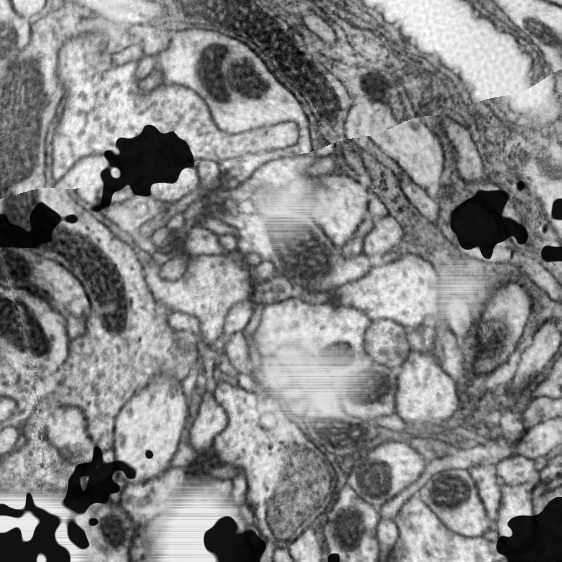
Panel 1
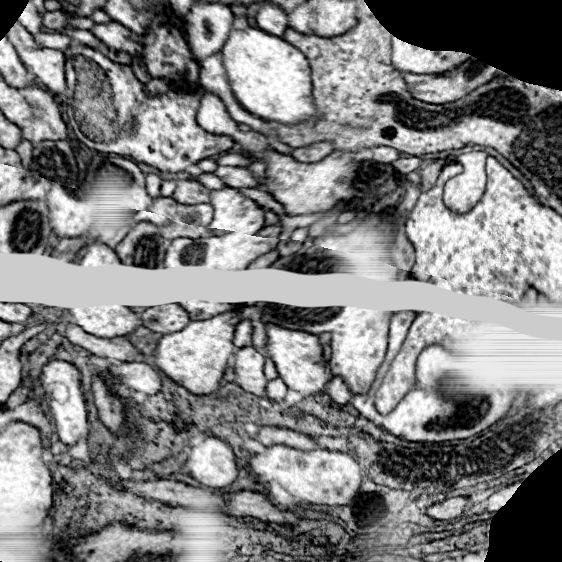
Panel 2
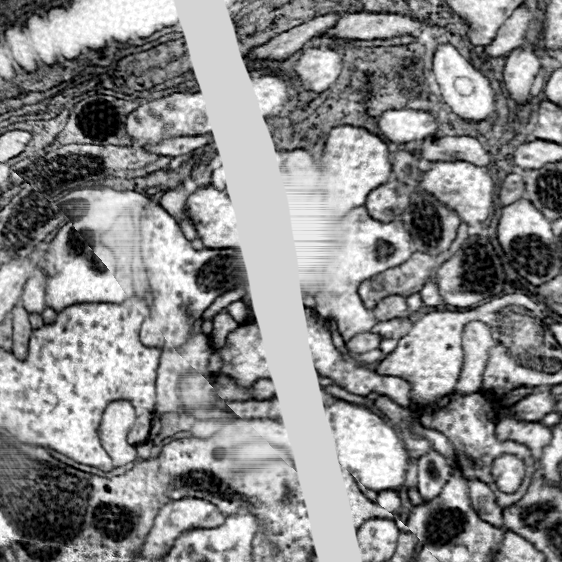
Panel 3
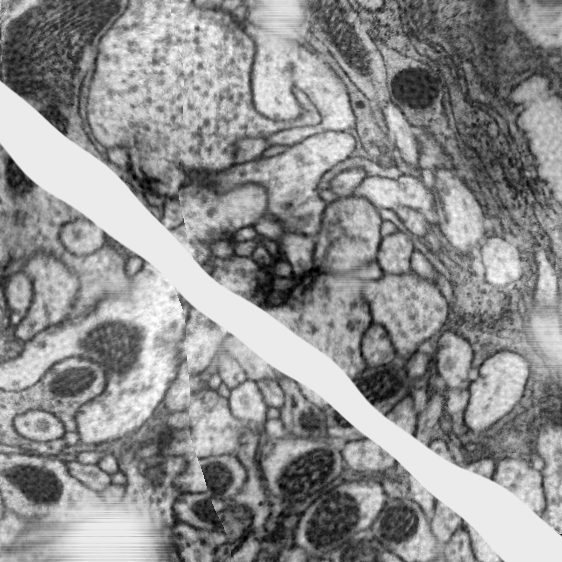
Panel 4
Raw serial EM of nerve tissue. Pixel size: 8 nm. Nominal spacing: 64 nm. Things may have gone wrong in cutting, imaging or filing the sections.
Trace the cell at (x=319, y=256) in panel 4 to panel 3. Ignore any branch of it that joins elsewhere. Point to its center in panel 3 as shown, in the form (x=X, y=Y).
(x=221, y=220)

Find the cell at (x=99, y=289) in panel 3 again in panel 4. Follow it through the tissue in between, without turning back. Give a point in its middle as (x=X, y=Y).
(x=279, y=65)

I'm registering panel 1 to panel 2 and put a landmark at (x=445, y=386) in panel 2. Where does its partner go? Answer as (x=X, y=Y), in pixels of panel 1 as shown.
(x=230, y=97)

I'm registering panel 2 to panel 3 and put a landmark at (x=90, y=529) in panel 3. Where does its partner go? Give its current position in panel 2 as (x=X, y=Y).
(x=533, y=108)

